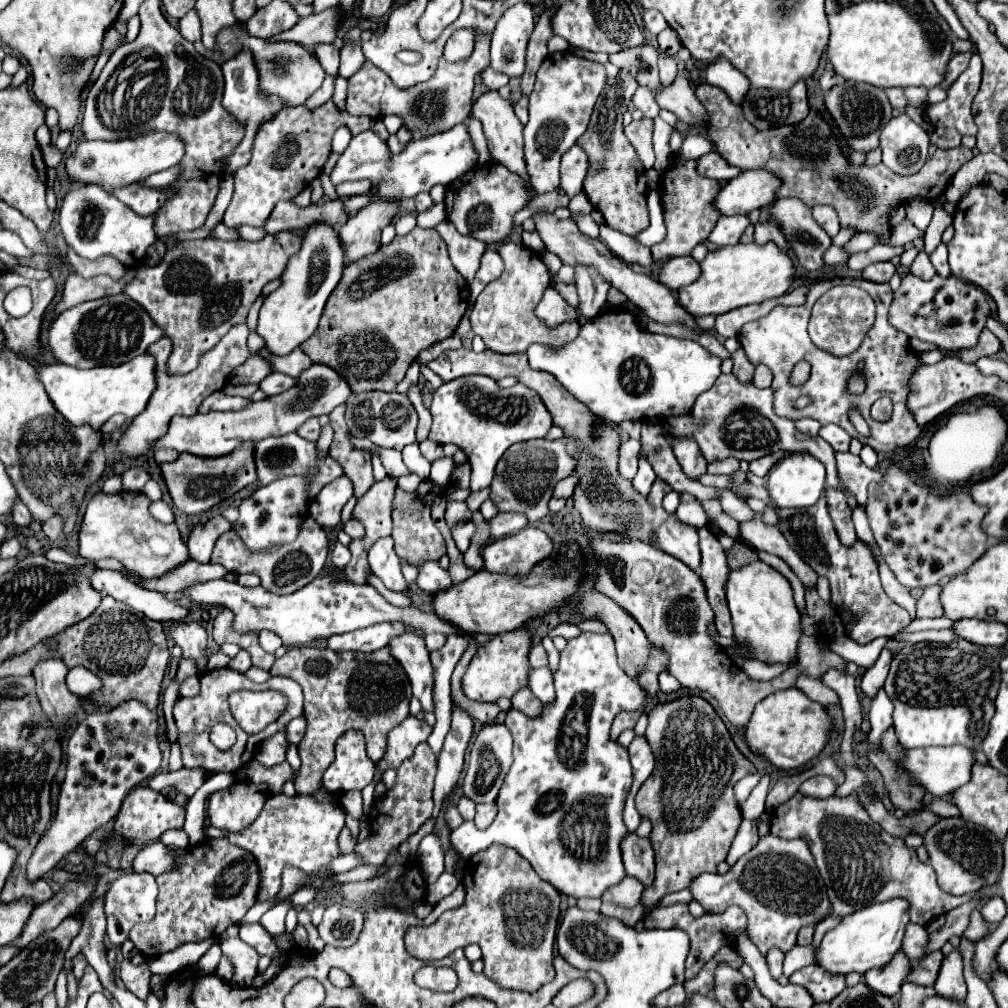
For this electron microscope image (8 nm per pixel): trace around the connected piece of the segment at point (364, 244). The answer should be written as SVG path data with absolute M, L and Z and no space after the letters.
M374 200L338 230L346 262L356 262L380 250L380 232L398 212L396 200Z

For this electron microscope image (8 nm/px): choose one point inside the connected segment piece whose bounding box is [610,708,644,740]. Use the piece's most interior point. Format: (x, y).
(624, 720)

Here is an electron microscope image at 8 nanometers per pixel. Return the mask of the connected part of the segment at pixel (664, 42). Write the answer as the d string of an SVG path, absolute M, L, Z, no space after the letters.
M666 28L664 32L658 34L658 48L666 56L674 56L682 48L682 44L680 44L680 40L672 28Z

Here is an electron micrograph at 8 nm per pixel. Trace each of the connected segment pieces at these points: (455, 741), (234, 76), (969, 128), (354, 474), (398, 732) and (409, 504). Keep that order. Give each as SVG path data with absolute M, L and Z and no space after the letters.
M454 710L454 714L451 714L450 732L446 734L446 740L438 758L438 772L434 782L436 814L440 812L444 800L450 798L450 792L460 778L460 772L464 766L464 754L470 744L472 730L474 730L474 720L470 716L464 716L462 710Z
M242 46L236 52L234 58L230 58L230 60L226 60L222 64L222 72L224 72L224 82L226 82L226 86L224 86L224 100L222 100L224 108L228 112L232 112L236 118L246 122L246 136L238 144L238 148L234 150L234 156L230 156L228 166L226 166L226 174L234 174L240 166L244 168L248 164L248 160L250 160L250 156L252 156L252 140L254 140L254 136L258 132L258 126L264 120L270 120L270 116L276 116L276 112L286 108L286 104L284 104L284 100L280 100L280 96L264 96L260 92L260 88L258 88L260 86L260 82L258 82L258 68L254 64L252 50Z
M974 52L968 68L948 88L948 98L940 104L926 106L928 120L940 128L956 128L964 136L976 136L978 128L970 114L970 106L980 88L980 78L982 78L982 60L978 52Z
M346 404L334 408L329 414L331 426L336 430L336 436L330 444L329 455L344 468L344 474L352 480L354 484L354 494L362 498L374 484L372 476L372 462L370 453L366 450L358 450L350 442L350 432L345 420Z
M408 716L404 722L400 722L400 726L396 726L388 734L388 750L377 766L382 768L382 772L386 768L398 768L406 758L414 754L414 748L420 742L426 742L430 732L432 732L432 726L428 722Z
M398 488L396 496L394 496L392 520L394 520L392 538L396 542L396 554L400 558L418 566L424 560L438 560L444 556L444 538L430 518L430 506L424 504L422 498L418 498L416 494L408 494L408 492Z

